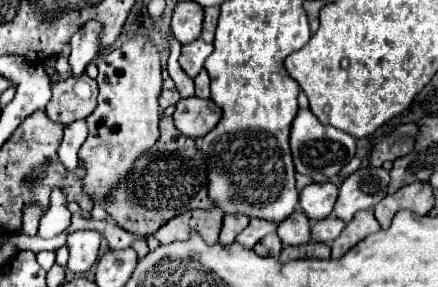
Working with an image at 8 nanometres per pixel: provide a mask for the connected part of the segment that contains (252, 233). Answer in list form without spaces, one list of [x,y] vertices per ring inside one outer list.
[[[250,219],[250,225],[236,237],[236,243],[252,249],[264,235],[276,231],[276,223],[266,223],[264,219]]]

